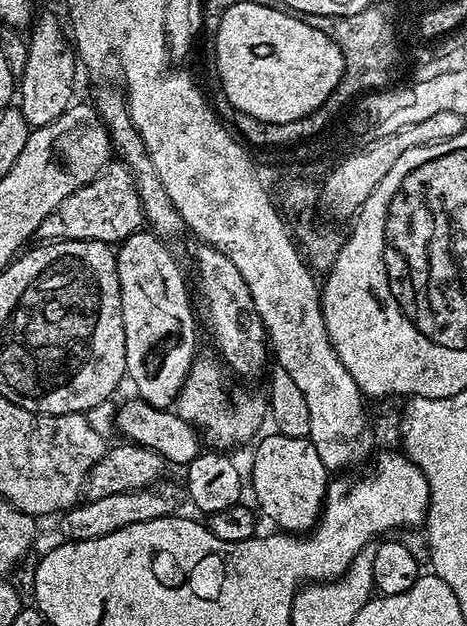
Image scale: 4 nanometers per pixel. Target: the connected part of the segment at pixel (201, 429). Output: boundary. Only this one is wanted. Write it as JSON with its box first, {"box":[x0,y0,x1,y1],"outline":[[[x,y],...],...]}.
{"box":[175,354,267,450],"outline":[[[204,354],[194,359],[177,395],[175,411],[197,429],[202,441],[210,449],[233,450],[229,448],[237,448],[240,444],[247,443],[253,435],[256,437],[262,431],[261,423],[266,423],[267,420],[267,400],[264,395],[256,396],[253,392],[237,392],[234,396],[225,392],[226,369],[214,360]]]}

